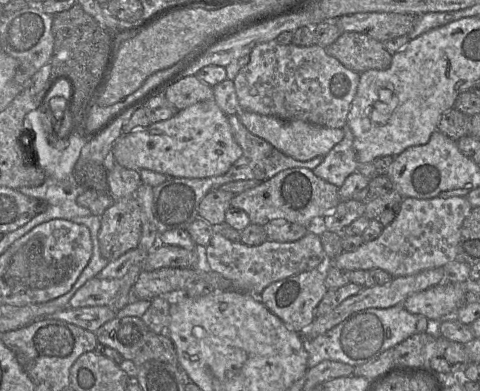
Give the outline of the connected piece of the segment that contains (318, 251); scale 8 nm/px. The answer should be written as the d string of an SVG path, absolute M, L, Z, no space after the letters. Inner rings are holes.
M319 224L308 226L308 228L309 232L299 240L293 242L266 240L256 246L233 242L215 230L210 242L204 248L203 260L212 271L229 280L234 290L259 297L271 283L313 270L328 261L319 237L326 229L322 229Z

